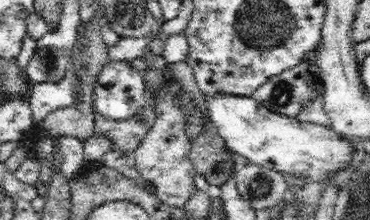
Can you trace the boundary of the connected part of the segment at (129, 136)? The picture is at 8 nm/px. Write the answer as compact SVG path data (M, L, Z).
M152 105L142 106L133 118L122 121L104 119L94 108L93 136L106 136L113 142L114 152L134 152L152 129L156 116Z

